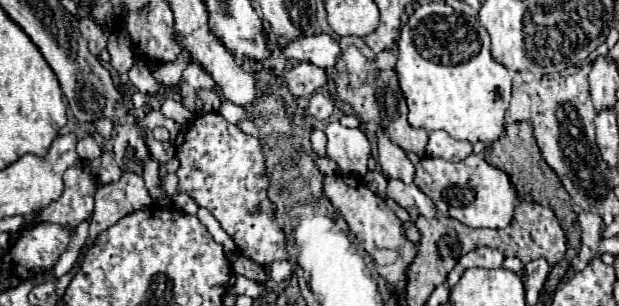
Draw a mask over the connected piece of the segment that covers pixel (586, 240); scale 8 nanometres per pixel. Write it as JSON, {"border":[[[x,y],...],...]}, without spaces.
{"border":[[[579,213],[579,225],[581,225],[581,251],[574,267],[576,273],[583,271],[587,263],[597,257],[599,243],[603,239],[603,221],[599,215]]]}

